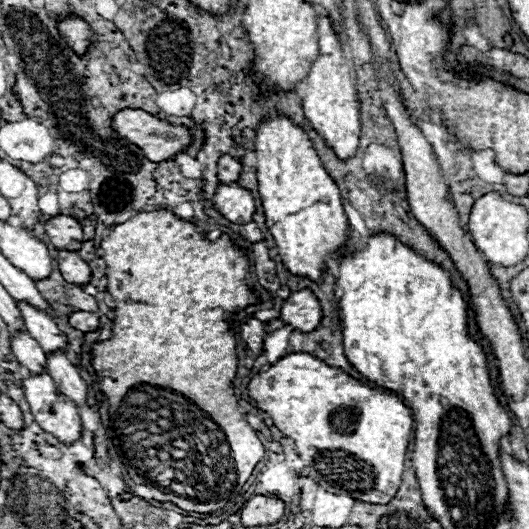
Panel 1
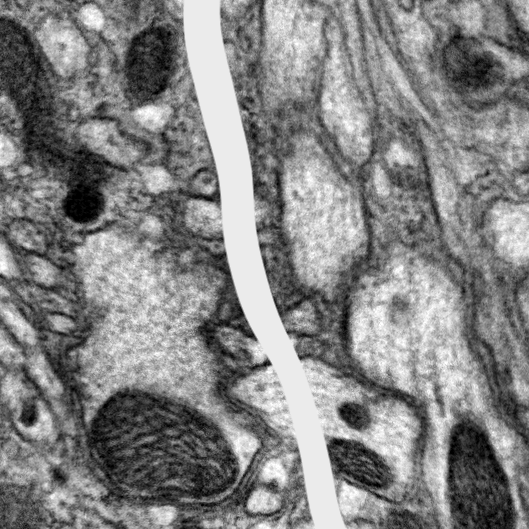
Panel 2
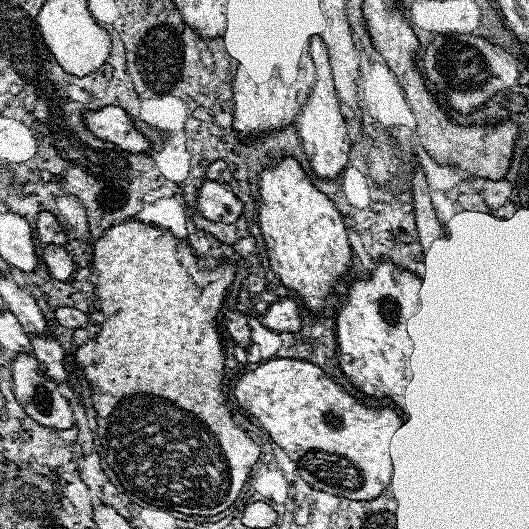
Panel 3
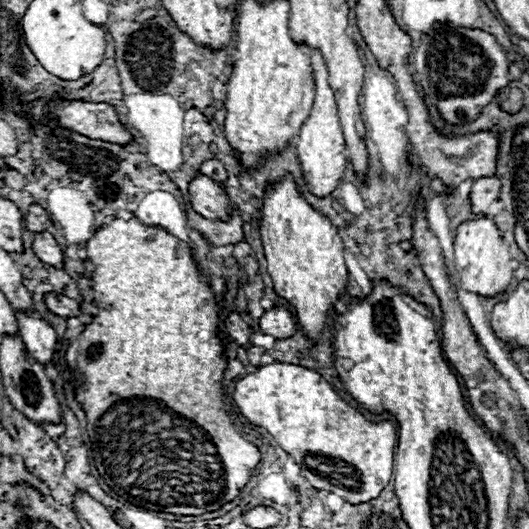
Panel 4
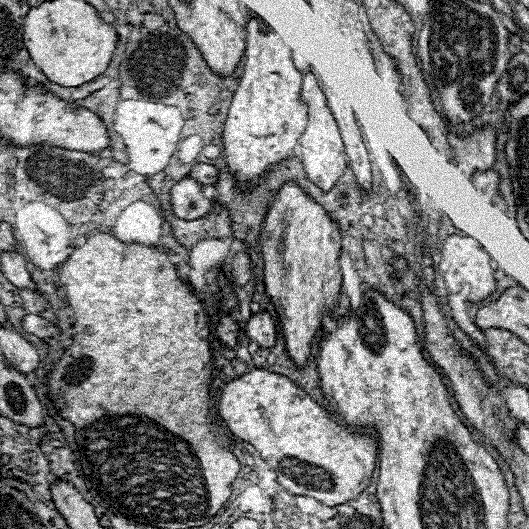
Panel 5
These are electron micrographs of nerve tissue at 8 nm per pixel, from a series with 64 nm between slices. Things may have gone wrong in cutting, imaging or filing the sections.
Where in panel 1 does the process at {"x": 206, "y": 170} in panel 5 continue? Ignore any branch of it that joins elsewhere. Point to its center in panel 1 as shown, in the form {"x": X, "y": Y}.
{"x": 229, "y": 168}

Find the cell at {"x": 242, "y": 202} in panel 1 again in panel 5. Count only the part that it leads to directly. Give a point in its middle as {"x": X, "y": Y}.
{"x": 188, "y": 200}

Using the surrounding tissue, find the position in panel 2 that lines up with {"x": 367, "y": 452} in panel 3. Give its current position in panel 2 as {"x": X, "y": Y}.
{"x": 385, "y": 450}

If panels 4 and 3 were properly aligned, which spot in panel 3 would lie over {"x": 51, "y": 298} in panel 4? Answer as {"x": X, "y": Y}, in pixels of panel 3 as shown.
{"x": 54, "y": 311}

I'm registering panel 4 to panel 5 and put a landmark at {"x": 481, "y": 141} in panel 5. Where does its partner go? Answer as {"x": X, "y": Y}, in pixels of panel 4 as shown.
{"x": 472, "y": 155}

